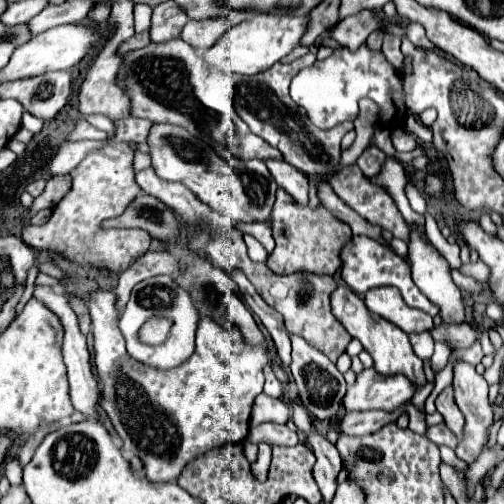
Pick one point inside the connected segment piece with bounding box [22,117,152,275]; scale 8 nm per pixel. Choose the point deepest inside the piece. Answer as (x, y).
(103, 185)

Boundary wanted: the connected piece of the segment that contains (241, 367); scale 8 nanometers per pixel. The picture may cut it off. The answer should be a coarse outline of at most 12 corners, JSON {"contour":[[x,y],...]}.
{"contour":[[112,291],[88,309],[102,407],[146,479],[248,435],[262,347],[198,321],[172,371],[124,347]]}

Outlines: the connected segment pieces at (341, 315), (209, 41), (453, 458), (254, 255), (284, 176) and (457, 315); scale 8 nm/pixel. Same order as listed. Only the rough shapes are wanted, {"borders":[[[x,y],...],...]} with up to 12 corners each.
{"borders":[[[350,287],[332,293],[332,309],[360,339],[382,375],[426,385],[424,363],[408,335],[370,313]],[[226,17],[188,21],[180,37],[194,49],[208,49],[226,33]],[[440,446],[443,462],[462,471],[467,467],[455,454],[455,451]],[[244,235],[248,257],[254,263],[266,261],[264,247],[252,237]],[[268,161],[276,183],[308,207],[308,179],[286,161]],[[410,227],[412,279],[440,307],[462,323],[460,289],[448,261]]]}

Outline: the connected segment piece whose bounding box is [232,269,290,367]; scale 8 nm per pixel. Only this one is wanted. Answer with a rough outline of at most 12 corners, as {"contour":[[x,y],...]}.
{"contour":[[232,269],[246,305],[274,339],[278,359],[290,365],[290,335],[272,309],[238,269]]}

